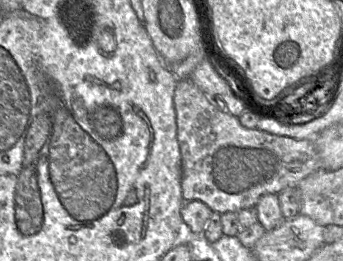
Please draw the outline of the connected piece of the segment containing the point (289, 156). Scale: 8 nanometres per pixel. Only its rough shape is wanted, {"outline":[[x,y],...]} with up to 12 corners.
{"outline":[[174,93],[185,201],[256,206],[321,169],[311,139]]}

